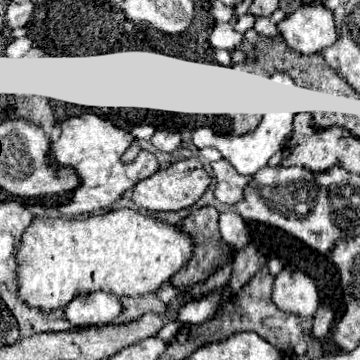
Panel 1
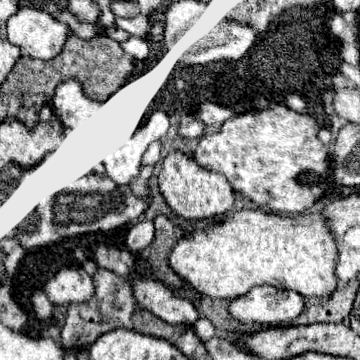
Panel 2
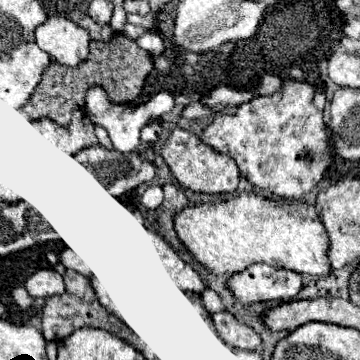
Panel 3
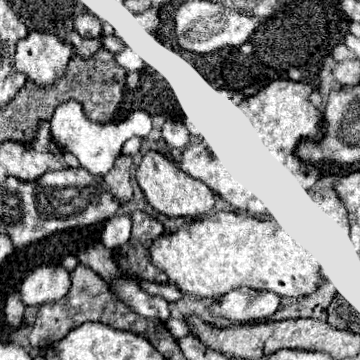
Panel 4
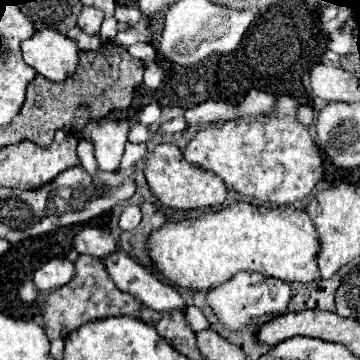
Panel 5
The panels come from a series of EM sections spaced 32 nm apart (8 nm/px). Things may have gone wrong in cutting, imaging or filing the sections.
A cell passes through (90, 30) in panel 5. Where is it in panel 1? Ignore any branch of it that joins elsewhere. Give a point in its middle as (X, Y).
(266, 2)

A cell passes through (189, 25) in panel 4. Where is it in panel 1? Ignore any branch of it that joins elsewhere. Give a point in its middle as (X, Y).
(168, 8)

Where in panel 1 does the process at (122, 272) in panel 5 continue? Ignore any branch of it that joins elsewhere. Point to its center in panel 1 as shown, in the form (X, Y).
(193, 314)

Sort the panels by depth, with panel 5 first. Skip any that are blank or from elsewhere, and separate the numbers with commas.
5, 3, 2, 4, 1

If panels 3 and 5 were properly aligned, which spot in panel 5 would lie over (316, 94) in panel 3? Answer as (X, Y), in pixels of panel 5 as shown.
(301, 108)

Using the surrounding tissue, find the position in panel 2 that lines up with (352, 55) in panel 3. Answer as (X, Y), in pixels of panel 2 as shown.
(353, 86)

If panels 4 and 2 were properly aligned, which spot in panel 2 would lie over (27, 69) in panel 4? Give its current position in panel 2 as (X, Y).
(21, 41)

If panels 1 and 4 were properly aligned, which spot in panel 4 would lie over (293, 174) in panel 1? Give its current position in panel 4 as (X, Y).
(54, 177)

